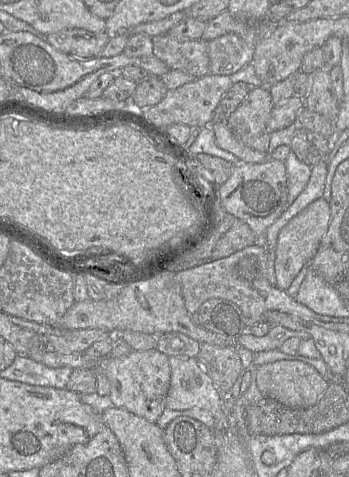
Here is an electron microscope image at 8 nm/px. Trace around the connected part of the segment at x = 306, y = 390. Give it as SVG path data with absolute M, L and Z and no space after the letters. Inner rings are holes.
M279 360L256 367L259 391L292 409L306 409L316 404L325 393L328 382L312 366L299 360Z

